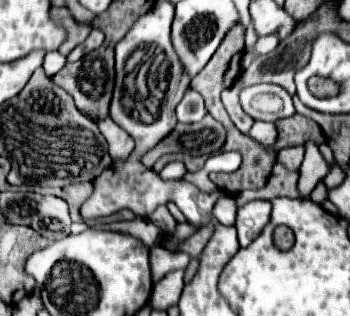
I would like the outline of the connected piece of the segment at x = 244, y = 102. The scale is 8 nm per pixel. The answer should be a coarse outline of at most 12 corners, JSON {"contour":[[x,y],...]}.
{"contour":[[241,86],[241,108],[263,122],[295,114],[287,90]]}

